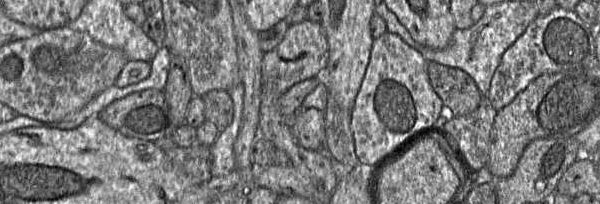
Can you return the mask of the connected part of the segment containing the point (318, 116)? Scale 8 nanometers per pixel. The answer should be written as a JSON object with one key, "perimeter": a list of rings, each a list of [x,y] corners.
{"perimeter":[[[301,108],[294,117],[292,133],[297,143],[307,150],[326,147],[324,113],[316,108]]]}

